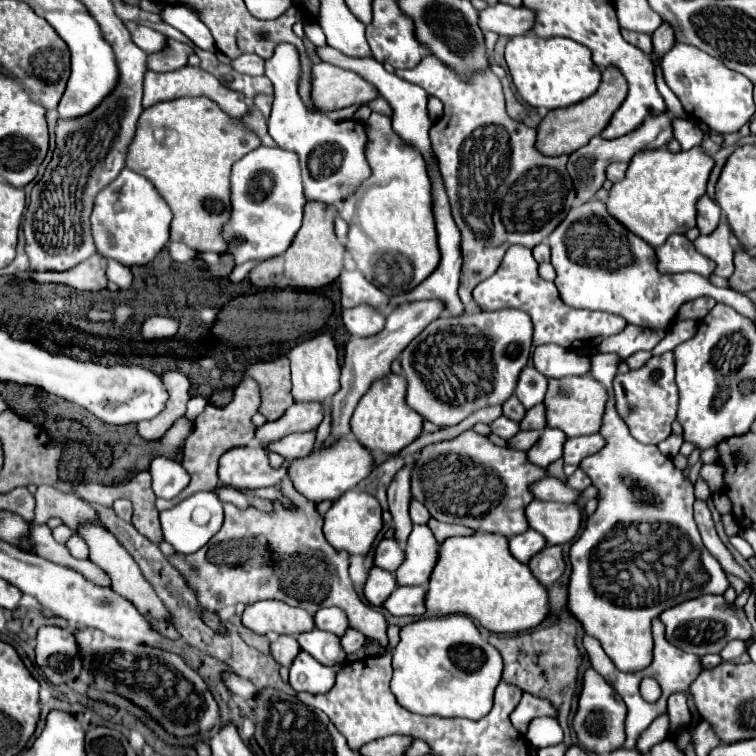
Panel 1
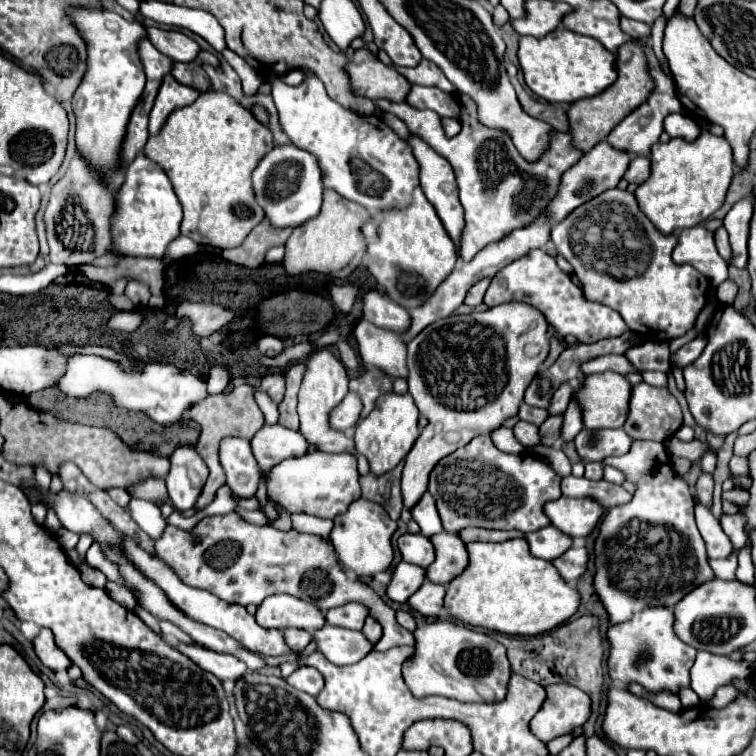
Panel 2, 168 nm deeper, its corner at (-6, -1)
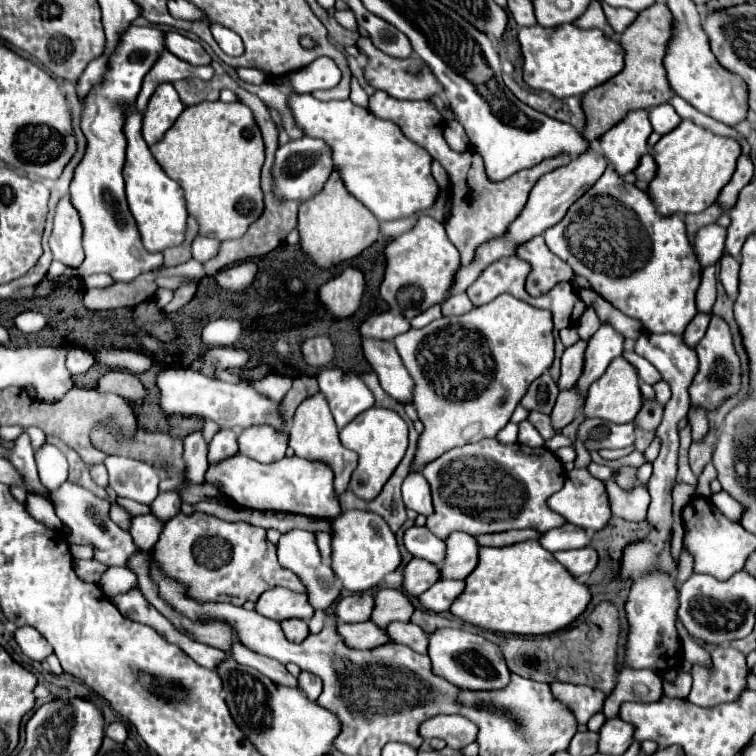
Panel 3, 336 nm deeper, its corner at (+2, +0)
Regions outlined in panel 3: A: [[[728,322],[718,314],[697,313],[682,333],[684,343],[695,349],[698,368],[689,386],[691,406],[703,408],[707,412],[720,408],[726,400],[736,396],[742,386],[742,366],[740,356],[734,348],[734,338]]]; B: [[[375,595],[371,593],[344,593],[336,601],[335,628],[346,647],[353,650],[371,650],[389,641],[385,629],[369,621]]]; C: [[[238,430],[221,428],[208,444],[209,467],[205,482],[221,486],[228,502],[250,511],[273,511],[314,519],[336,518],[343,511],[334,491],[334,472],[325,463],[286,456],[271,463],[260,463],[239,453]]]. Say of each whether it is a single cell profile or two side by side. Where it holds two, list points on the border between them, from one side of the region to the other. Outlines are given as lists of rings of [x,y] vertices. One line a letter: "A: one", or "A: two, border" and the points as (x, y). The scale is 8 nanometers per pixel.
A: two, border (711, 313), (705, 333), (695, 345), (695, 349)
B: two, border (368, 621), (352, 623), (336, 623)
C: two, border (238, 453), (226, 456), (216, 463), (209, 464)

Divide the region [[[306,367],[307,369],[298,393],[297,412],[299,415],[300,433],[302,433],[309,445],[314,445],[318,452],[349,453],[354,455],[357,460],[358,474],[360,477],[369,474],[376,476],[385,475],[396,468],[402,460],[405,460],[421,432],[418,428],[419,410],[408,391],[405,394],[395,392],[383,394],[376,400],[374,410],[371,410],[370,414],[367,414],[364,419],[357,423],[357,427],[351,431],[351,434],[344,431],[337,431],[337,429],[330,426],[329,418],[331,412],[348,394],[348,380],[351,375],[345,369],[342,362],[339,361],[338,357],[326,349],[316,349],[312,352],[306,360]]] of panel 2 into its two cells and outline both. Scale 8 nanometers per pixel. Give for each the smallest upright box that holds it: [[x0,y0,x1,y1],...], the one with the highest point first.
[[297,349,371,477],[351,391,421,475]]

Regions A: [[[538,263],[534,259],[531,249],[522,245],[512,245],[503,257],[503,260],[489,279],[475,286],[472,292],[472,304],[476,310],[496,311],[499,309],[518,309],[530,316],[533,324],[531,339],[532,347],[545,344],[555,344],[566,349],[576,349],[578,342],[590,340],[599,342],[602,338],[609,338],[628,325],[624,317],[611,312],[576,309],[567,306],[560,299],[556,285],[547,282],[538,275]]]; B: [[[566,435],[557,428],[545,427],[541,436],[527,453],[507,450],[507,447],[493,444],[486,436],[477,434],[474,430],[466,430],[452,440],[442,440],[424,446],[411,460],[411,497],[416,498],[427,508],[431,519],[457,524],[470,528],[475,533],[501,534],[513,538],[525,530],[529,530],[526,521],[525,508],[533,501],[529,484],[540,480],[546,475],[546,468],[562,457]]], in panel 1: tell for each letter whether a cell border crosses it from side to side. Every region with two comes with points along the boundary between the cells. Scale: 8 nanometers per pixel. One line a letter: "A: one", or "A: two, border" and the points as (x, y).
A: one
B: two, border (527, 453), (526, 459), (531, 464), (545, 470)

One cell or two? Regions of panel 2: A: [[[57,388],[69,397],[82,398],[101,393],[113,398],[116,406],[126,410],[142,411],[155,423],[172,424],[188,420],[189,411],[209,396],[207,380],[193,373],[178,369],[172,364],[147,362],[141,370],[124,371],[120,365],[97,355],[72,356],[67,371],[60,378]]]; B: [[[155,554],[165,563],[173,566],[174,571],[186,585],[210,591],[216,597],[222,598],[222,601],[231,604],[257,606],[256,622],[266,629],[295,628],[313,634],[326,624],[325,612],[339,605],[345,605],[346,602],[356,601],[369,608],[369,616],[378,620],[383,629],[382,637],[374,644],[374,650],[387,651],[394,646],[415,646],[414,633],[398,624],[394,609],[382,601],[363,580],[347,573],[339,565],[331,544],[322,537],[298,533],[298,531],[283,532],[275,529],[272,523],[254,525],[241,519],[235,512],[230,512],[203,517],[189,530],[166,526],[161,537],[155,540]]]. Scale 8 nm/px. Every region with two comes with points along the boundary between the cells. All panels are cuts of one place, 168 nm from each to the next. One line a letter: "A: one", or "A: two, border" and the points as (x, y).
A: one
B: two, border (256, 605), (271, 594), (287, 593), (315, 604), (324, 612)

